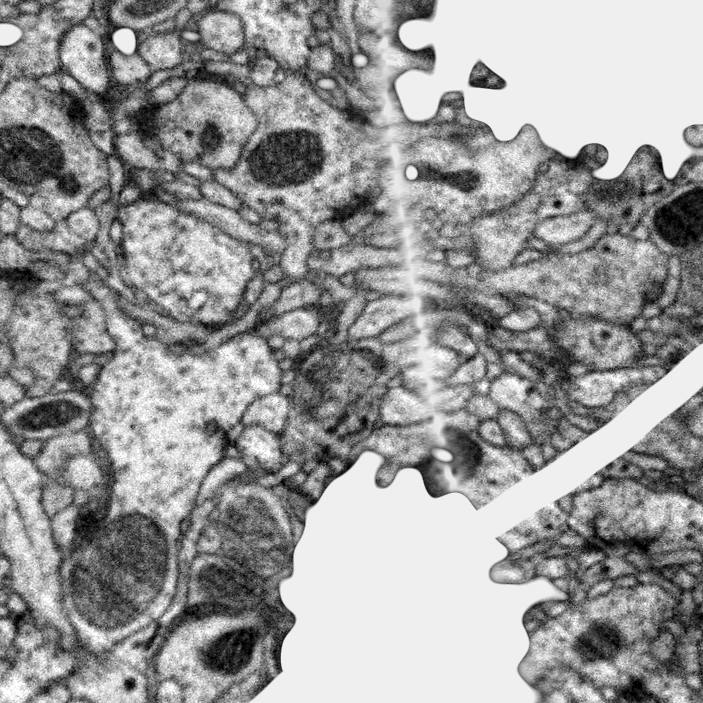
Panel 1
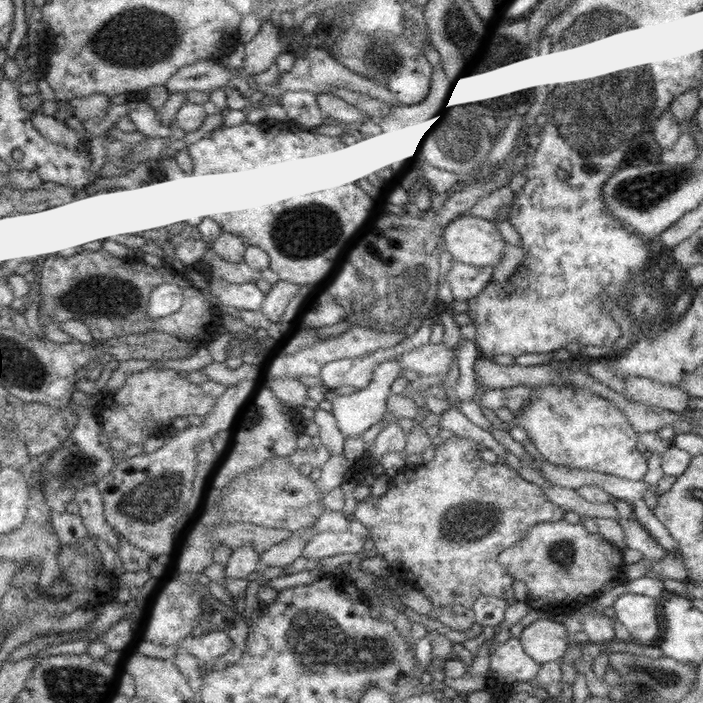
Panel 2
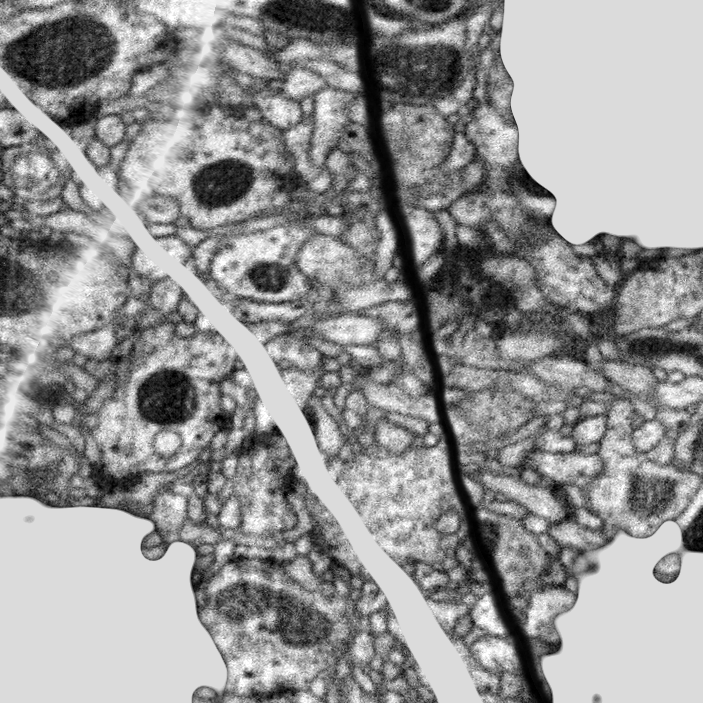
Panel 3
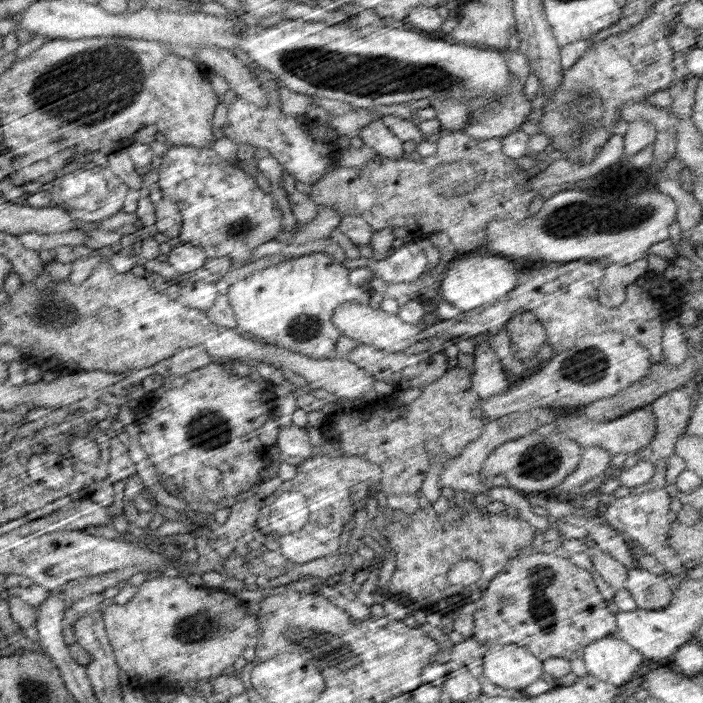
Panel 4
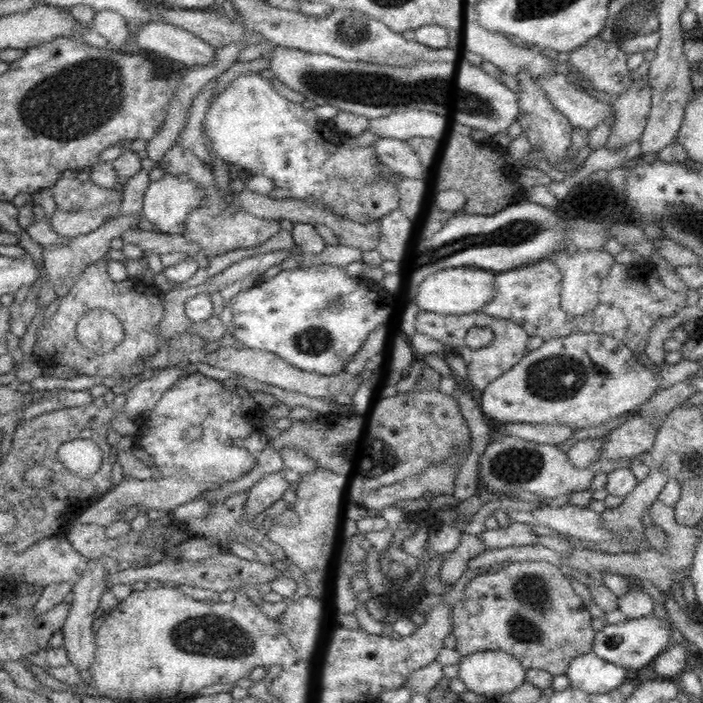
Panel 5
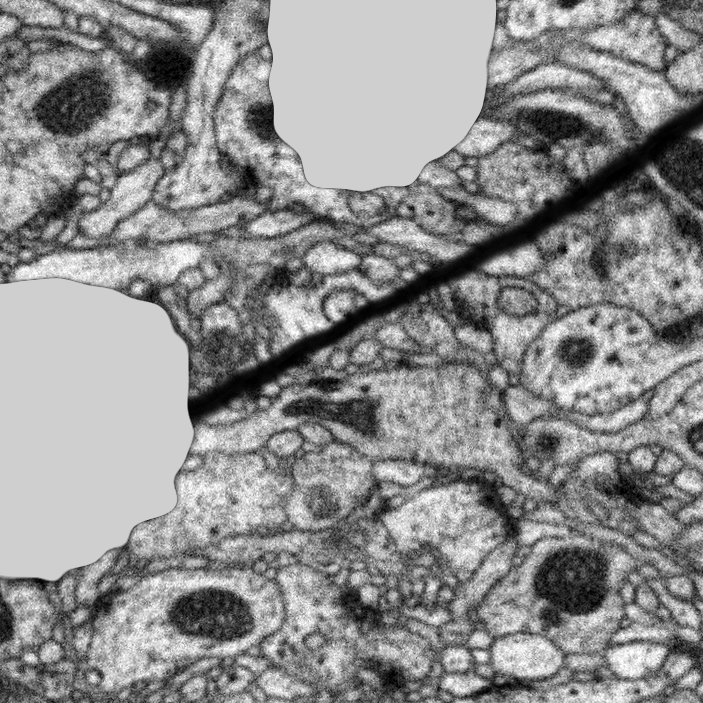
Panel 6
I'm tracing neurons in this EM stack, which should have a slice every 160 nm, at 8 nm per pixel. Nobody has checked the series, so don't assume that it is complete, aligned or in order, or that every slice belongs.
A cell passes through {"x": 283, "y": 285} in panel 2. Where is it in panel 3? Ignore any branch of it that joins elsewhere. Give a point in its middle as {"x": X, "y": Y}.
{"x": 165, "y": 294}

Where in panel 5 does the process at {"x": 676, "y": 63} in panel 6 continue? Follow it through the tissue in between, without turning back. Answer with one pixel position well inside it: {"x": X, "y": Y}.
{"x": 630, "y": 110}

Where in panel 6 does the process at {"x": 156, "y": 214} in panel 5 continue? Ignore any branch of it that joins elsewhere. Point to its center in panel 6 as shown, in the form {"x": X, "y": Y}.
{"x": 242, "y": 22}

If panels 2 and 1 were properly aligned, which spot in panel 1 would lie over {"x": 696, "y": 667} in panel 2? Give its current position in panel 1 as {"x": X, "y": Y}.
{"x": 60, "y": 7}

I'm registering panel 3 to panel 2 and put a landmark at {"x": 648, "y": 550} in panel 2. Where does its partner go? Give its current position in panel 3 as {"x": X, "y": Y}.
{"x": 555, "y": 531}

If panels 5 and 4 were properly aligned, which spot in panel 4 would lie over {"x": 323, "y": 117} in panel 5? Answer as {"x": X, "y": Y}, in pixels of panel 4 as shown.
{"x": 324, "y": 106}

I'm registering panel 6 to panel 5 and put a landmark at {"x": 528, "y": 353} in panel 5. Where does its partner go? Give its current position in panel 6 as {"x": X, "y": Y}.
{"x": 549, "y": 322}

